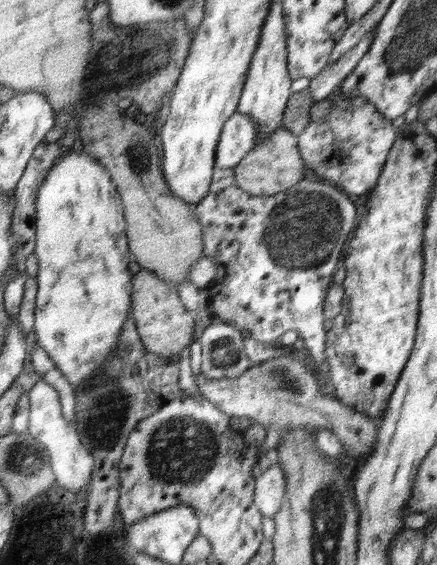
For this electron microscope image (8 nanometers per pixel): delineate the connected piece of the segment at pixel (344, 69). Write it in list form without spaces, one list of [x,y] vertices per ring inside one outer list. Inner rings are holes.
[[[378,25],[373,26],[369,33],[359,40],[349,53],[345,53],[341,59],[333,62],[333,65],[325,67],[317,75],[313,76],[309,84],[309,92],[313,101],[319,102],[328,99],[329,96],[339,88],[343,80],[353,71],[359,60],[371,47],[373,35]]]

